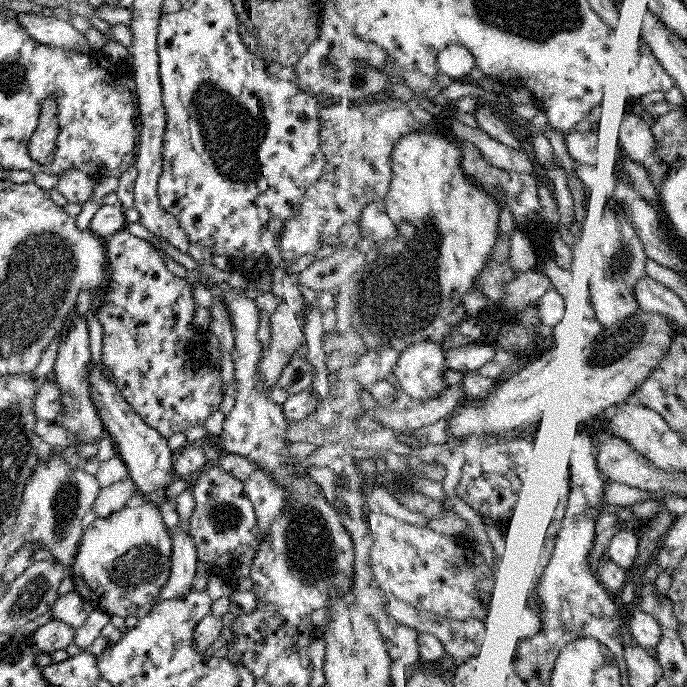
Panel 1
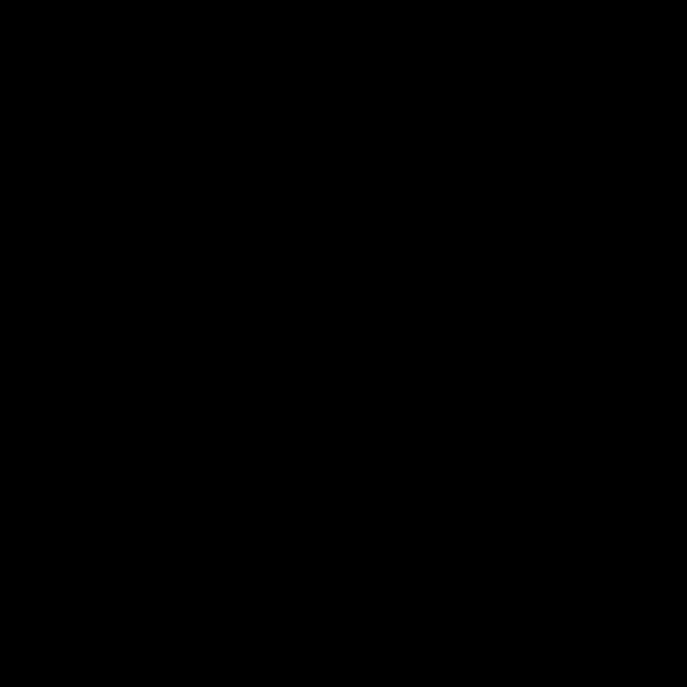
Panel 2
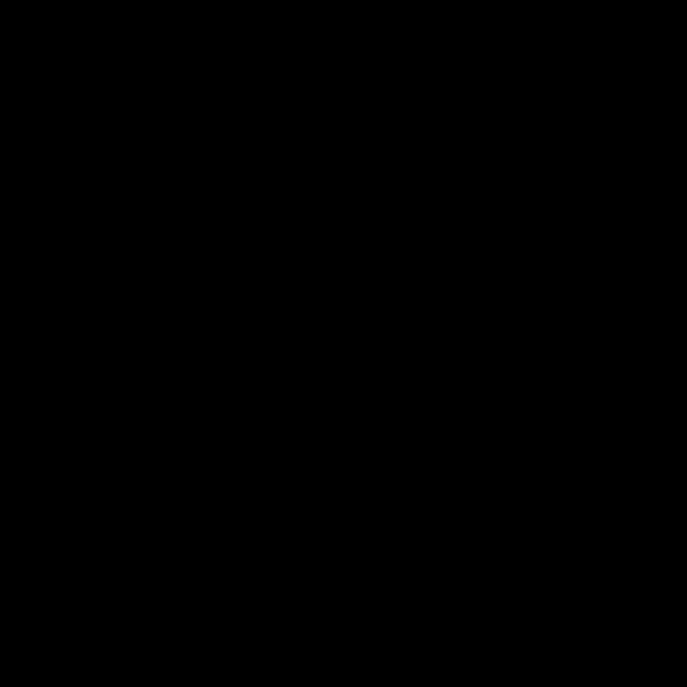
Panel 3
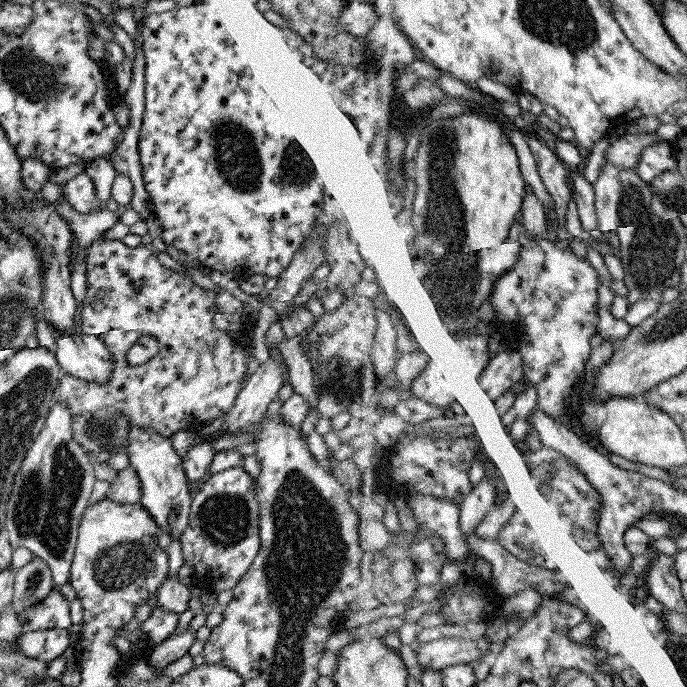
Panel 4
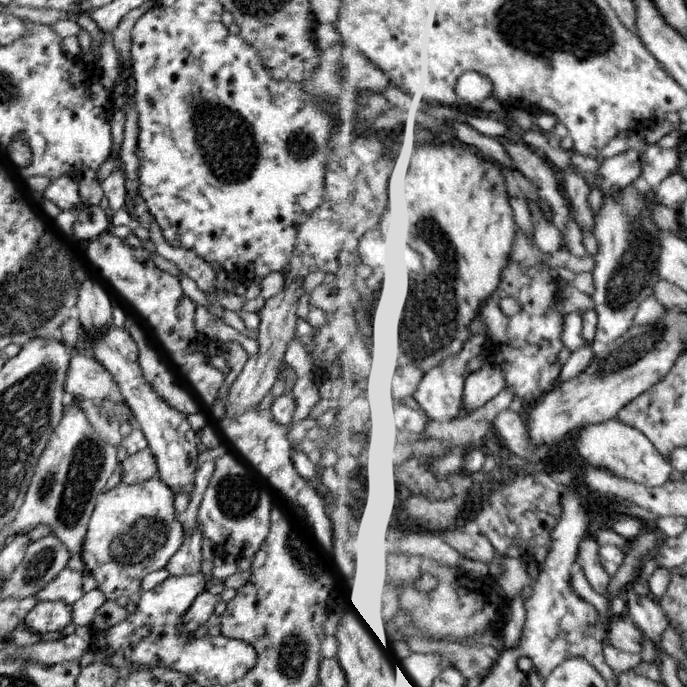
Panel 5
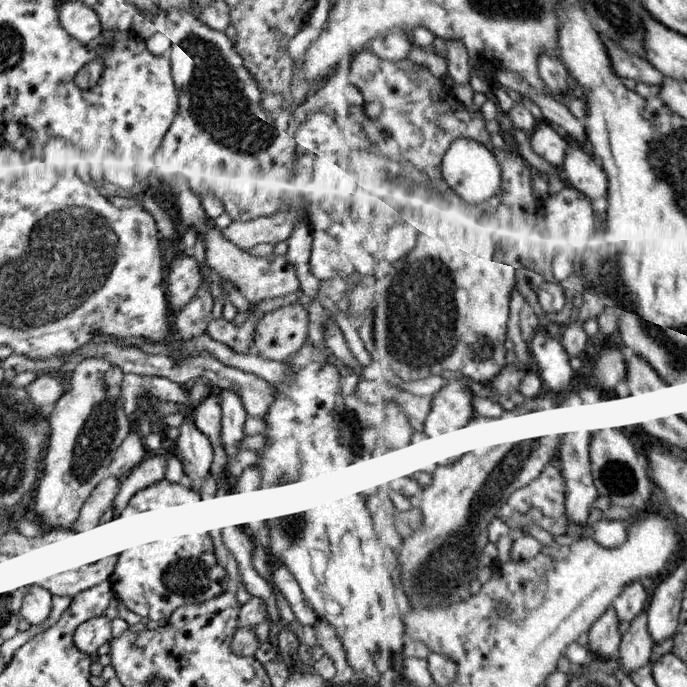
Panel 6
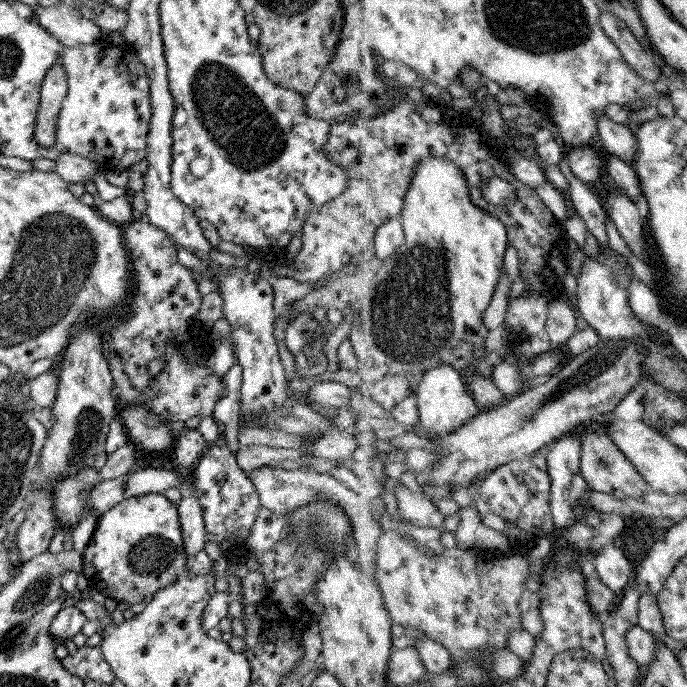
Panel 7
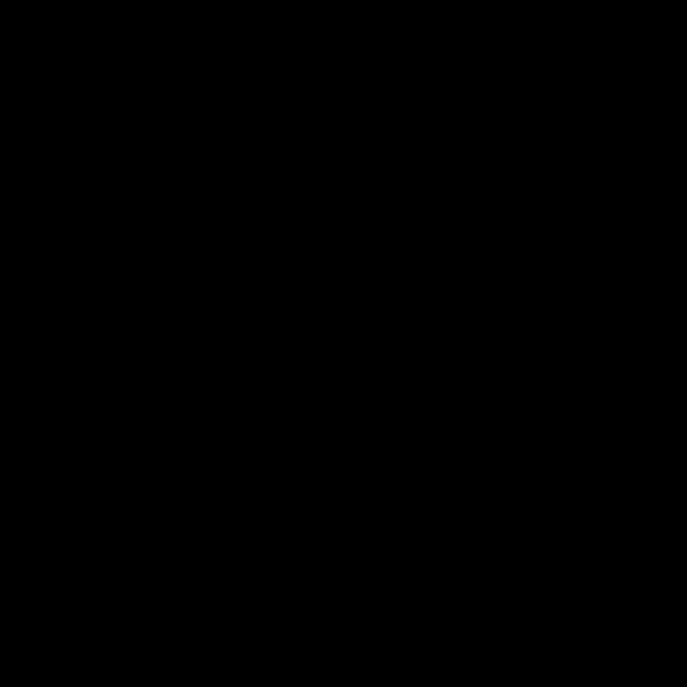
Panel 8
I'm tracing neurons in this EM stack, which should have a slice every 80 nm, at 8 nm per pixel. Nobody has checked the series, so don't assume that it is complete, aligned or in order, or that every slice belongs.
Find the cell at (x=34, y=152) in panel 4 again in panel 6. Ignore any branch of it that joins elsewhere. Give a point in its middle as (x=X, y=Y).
(x=19, y=67)

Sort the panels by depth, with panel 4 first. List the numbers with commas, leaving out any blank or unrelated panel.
4, 5, 1, 7, 6

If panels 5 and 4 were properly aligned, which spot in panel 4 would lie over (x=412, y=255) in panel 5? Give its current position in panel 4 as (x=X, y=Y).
(x=421, y=237)

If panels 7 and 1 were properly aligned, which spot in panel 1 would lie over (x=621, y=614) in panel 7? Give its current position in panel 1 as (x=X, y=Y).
(x=631, y=603)

